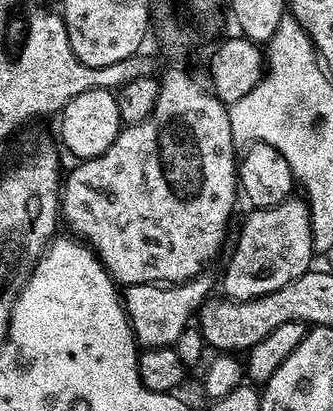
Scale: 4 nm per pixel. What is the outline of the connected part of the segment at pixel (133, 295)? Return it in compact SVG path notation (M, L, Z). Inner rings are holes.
M203 271L198 276L177 283L136 283L125 286L120 296L126 308L126 318L134 333L134 340L139 348L155 349L156 347L172 347L185 329L191 328L196 314L211 296L210 288L215 288L216 281Z

